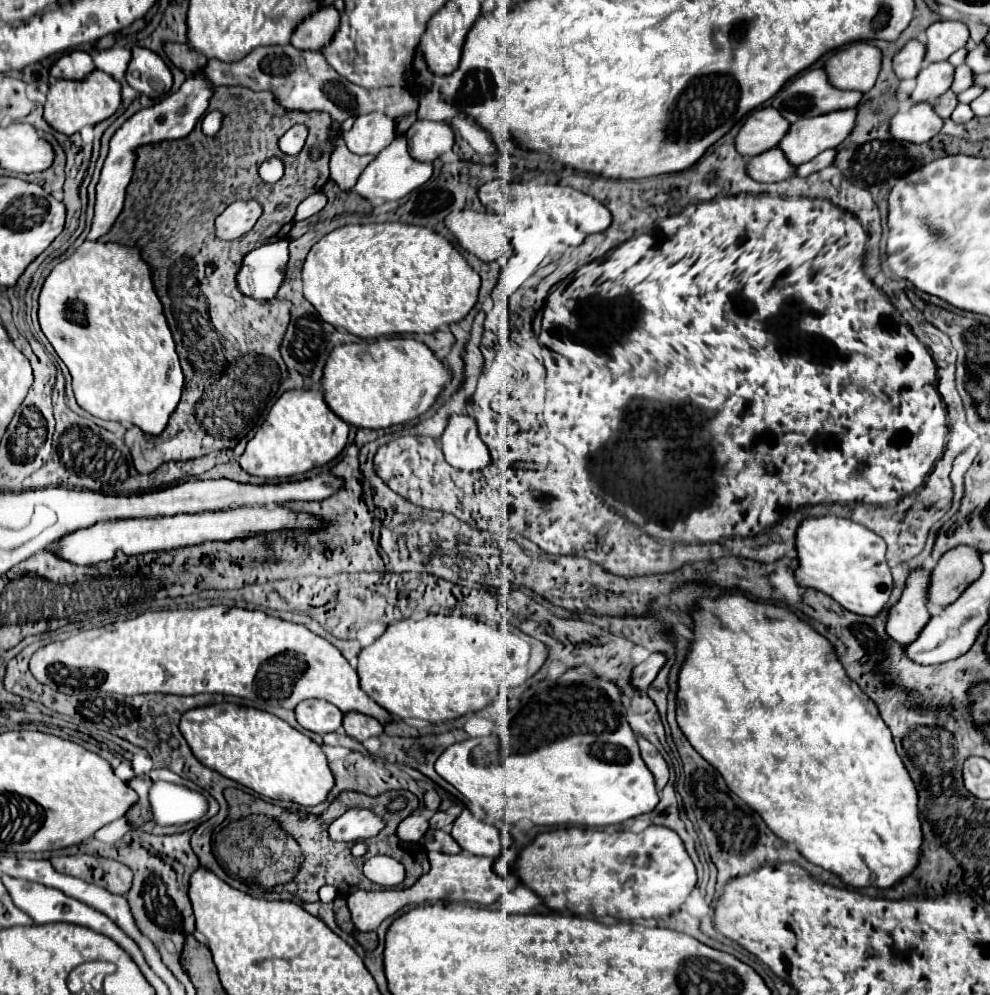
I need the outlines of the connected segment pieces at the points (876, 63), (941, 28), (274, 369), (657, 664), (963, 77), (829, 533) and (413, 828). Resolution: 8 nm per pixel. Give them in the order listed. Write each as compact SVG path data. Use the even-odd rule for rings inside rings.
M852 43L836 51L826 63L824 71L830 85L866 93L880 73L880 51L868 43Z
M938 21L926 29L926 63L946 61L970 39L968 27L960 21Z
M216 87L214 97L210 99L208 111L218 109L224 113L222 129L214 137L206 137L200 129L200 121L194 131L178 141L162 141L144 145L138 149L138 159L134 167L132 181L126 189L124 209L118 215L114 227L102 237L102 241L116 241L124 245L140 247L142 257L152 265L154 287L164 305L164 315L168 319L168 327L172 331L176 353L180 357L186 385L182 391L182 399L172 413L166 431L250 431L258 425L266 407L272 403L280 383L288 377L286 365L280 355L280 343L290 323L290 307L292 303L286 299L270 299L266 303L258 303L242 295L236 285L236 273L242 265L242 259L252 249L258 249L266 243L274 243L284 239L292 225L296 207L316 191L318 185L318 167L320 167L320 189L328 181L328 131L332 131L332 119L324 111L286 111L270 91L254 93L248 87ZM296 123L304 123L308 127L308 139L304 149L298 155L286 155L278 147L278 139ZM310 149L320 149L320 159L310 157ZM270 155L278 155L284 159L286 173L278 183L264 183L258 175L258 167L262 161L270 159ZM238 199L256 199L262 203L264 213L254 225L254 231L248 231L240 239L222 241L216 237L214 221L216 217ZM198 373L214 373L210 377L200 377ZM198 405L206 413L196 413Z
M652 653L642 665L634 667L632 669L632 677L630 677L630 683L636 691L646 691L650 687L650 683L656 679L658 671L664 667L666 663L666 657L660 655L660 653Z
M958 65L954 69L954 81L952 81L950 89L954 93L960 93L960 91L964 91L968 87L972 87L972 71L966 65Z
M838 515L806 517L796 529L798 569L794 571L800 587L812 587L834 597L842 607L858 615L878 615L888 603L892 575L886 565L886 543L870 529Z
M422 805L398 825L397 836L404 842L419 842L429 828L429 820L436 811L428 811Z

